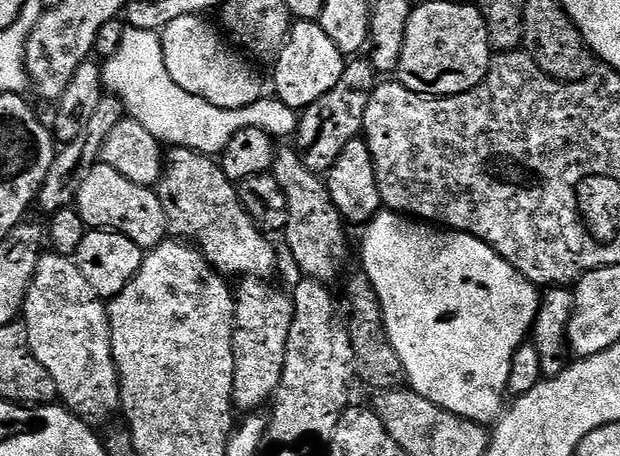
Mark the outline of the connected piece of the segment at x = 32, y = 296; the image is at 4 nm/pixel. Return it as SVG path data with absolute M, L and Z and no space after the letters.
M51 250L41 255L38 270L34 270L34 278L26 294L22 323L28 335L30 350L34 358L38 358L42 366L46 366L46 374L54 378L56 394L63 407L89 426L104 424L115 412L117 415L121 411L120 375L112 357L108 309L105 301L101 300L98 294L94 294L94 290L90 290L90 282L82 278L82 270L78 270L73 257L60 256Z

